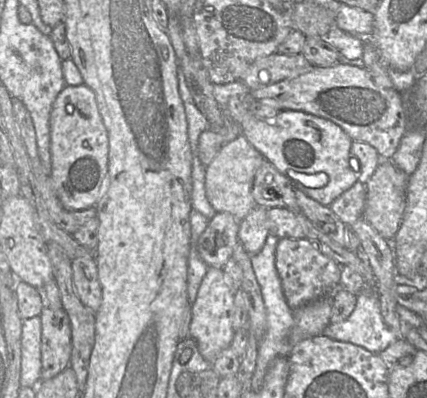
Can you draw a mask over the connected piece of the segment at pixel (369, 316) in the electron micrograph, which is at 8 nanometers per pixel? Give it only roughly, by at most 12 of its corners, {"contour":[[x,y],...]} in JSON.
{"contour":[[368,282],[350,316],[322,335],[376,354],[398,339]]}

